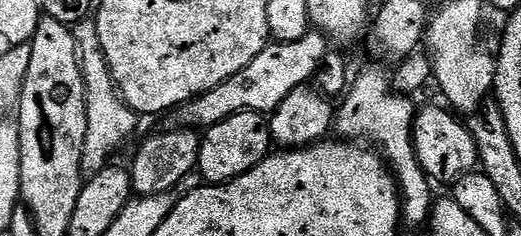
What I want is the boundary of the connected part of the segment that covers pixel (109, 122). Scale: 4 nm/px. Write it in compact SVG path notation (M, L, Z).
M84 21L78 24L74 33L75 42L79 44L79 58L83 65L83 80L87 90L87 140L83 150L83 169L84 172L94 173L108 166L112 162L111 154L134 133L137 116L115 87L94 22Z

